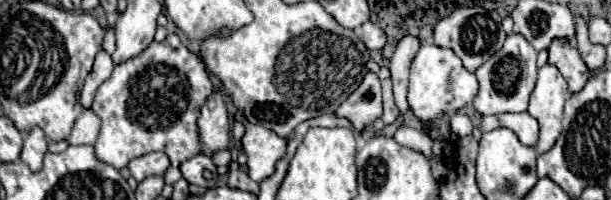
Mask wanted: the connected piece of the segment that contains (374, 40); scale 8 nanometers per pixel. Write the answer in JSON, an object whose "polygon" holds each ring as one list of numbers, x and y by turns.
{"polygon":[[365,22,359,32,361,32,363,44,365,44,369,50,381,50,381,48,385,46,385,32,383,32,377,24]]}

